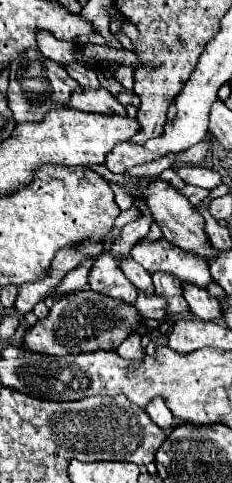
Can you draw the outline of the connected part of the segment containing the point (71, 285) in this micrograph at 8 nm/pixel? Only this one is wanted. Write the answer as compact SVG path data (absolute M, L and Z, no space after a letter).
M96 259L86 261L84 265L80 265L80 269L74 269L72 273L68 273L68 277L64 277L64 281L60 283L60 289L56 289L56 293L52 293L54 299L58 299L60 295L68 295L70 291L78 291L82 287L86 287L88 283L88 273L92 269L92 265L96 263Z

